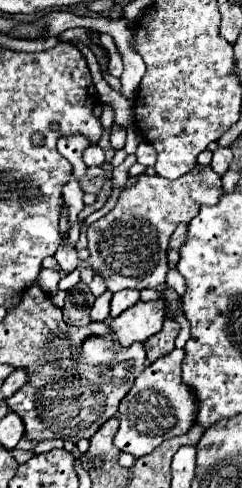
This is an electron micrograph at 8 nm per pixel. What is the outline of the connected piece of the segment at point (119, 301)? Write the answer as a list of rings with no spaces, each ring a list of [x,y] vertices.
[[[126,289],[126,291],[114,293],[112,295],[112,311],[110,311],[110,317],[118,317],[122,311],[126,311],[128,307],[132,307],[138,301],[140,301],[140,291]]]

